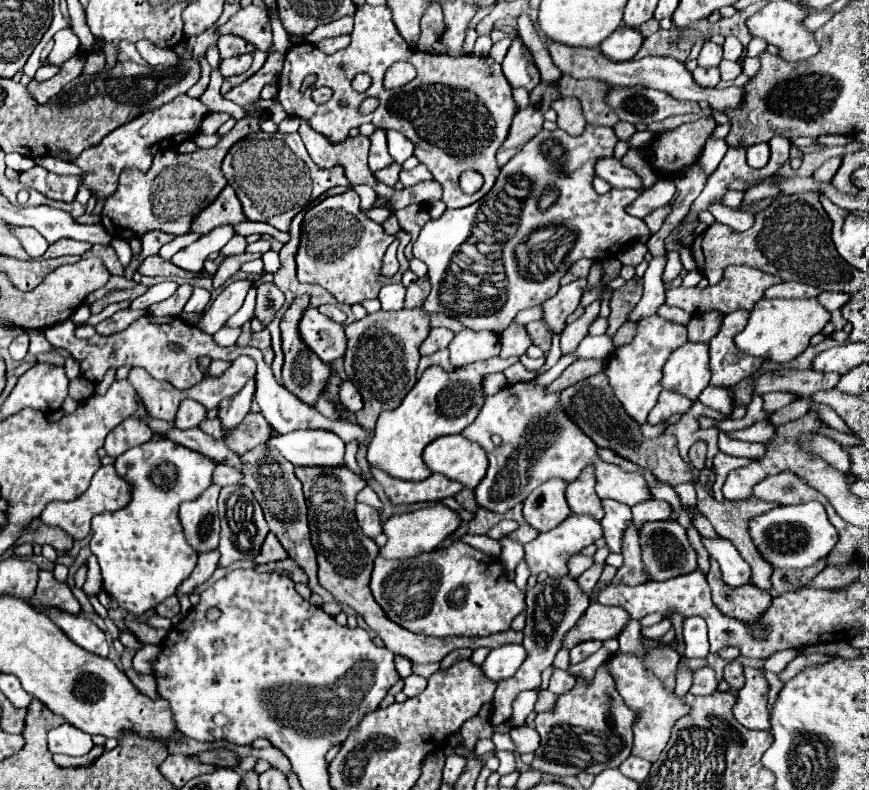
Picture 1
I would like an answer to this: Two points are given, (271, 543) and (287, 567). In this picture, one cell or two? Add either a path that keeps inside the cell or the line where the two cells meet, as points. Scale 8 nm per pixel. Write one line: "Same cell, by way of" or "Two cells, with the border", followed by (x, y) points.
Two cells, with the border (256, 566), (271, 563), (274, 561), (281, 561), (288, 558)

